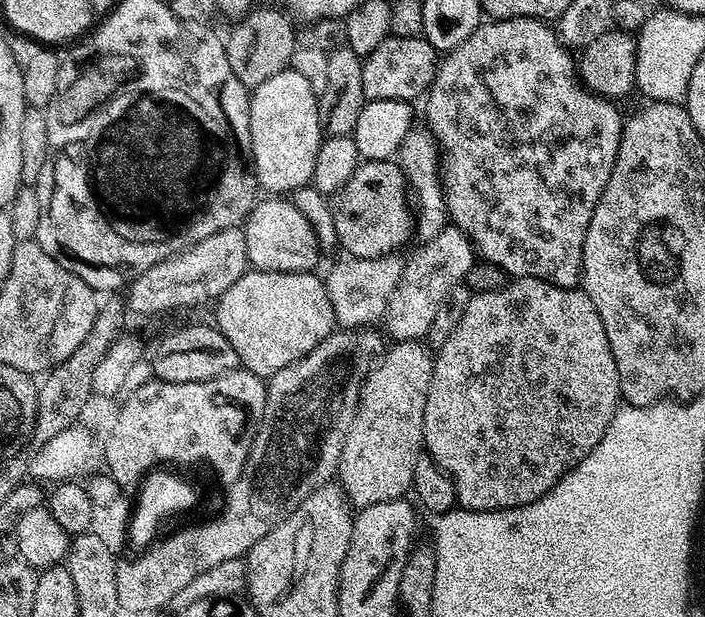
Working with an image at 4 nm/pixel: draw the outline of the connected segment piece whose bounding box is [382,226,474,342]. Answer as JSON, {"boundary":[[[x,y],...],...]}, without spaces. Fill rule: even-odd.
{"boundary":[[[445,226],[434,238],[423,241],[421,248],[413,254],[404,265],[404,273],[388,299],[388,308],[382,317],[382,324],[388,327],[387,335],[393,341],[420,340],[427,337],[430,322],[434,322],[434,313],[446,294],[464,279],[464,275],[474,263],[472,241],[462,229],[455,226]]]}

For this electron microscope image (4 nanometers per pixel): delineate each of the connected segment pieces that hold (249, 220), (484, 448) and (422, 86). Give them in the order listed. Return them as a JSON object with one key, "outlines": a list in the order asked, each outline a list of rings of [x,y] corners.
{"outlines":[[[[264,198],[243,222],[248,263],[257,272],[310,272],[317,266],[322,249],[302,210],[288,198]]],[[[522,276],[513,279],[502,290],[494,290],[490,294],[473,294],[470,298],[470,306],[466,306],[466,310],[462,313],[462,319],[459,320],[458,326],[454,326],[454,334],[450,334],[450,338],[446,338],[444,345],[435,353],[432,362],[430,390],[426,394],[426,414],[424,415],[424,452],[454,482],[456,503],[459,507],[468,508],[471,512],[501,512],[504,508],[521,508],[530,502],[534,502],[538,498],[542,498],[542,494],[546,494],[551,490],[551,488],[553,488],[554,485],[556,485],[558,481],[567,474],[567,472],[574,470],[574,466],[578,466],[578,462],[582,462],[582,458],[586,458],[586,454],[590,454],[590,450],[594,450],[594,446],[598,446],[598,442],[602,442],[602,434],[606,434],[606,426],[610,426],[610,422],[614,418],[616,409],[621,407],[621,404],[620,375],[618,374],[618,366],[614,362],[614,354],[610,350],[610,342],[606,338],[606,326],[602,326],[602,318],[598,314],[598,310],[594,306],[594,302],[590,302],[590,298],[586,293],[584,293],[583,287],[577,286],[575,288],[563,288],[562,286],[551,284],[545,280]]],[[[389,35],[380,43],[370,55],[363,57],[362,66],[362,90],[365,101],[370,100],[406,100],[416,102],[416,99],[423,97],[428,89],[432,87],[432,79],[436,77],[438,67],[438,53],[436,48],[423,36],[414,38],[398,38]]]]}

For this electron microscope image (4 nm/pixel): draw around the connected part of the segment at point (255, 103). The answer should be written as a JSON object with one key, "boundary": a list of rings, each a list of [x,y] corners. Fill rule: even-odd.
{"boundary":[[[285,70],[266,78],[250,95],[252,167],[256,182],[268,194],[291,194],[303,188],[314,174],[314,158],[322,139],[318,122],[318,93],[310,90],[302,74]]]}

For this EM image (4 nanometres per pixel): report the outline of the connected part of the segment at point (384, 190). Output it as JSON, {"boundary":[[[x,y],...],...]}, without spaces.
{"boundary":[[[395,159],[391,160],[364,160],[354,170],[354,175],[350,177],[350,182],[346,182],[346,186],[342,186],[342,190],[338,190],[330,197],[332,205],[332,217],[334,218],[334,230],[336,231],[336,240],[339,247],[345,248],[345,253],[348,256],[357,256],[358,258],[378,258],[379,256],[390,256],[401,251],[400,247],[407,242],[408,239],[413,239],[414,236],[414,208],[410,203],[410,189],[408,179],[404,177],[404,172],[400,169],[399,163]]]}

